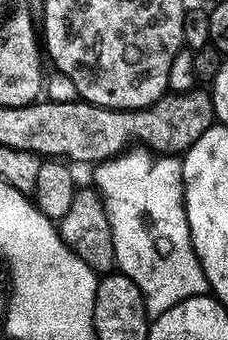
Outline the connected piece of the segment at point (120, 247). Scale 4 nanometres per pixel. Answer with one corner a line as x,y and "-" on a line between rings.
127,149
115,157
97,163
93,167
93,185
106,204
108,224
112,228
115,267
128,275
136,284
136,288
140,288
147,314
157,316
168,312
168,308
176,308
176,304
184,300
206,294
210,285
190,239
186,195
182,193
181,161
174,156
155,157
149,149
139,149

